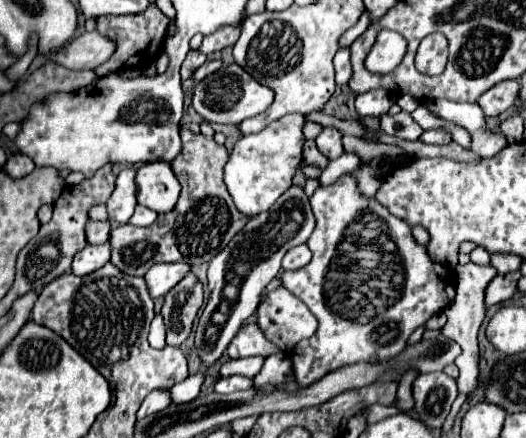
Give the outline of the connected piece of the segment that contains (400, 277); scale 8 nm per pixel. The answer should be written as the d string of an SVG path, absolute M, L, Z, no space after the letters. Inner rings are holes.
M351 175L339 177L331 185L319 185L311 195L311 207L317 219L315 231L307 241L313 251L313 259L305 267L281 275L283 285L299 297L319 321L317 333L311 339L301 341L291 353L299 385L311 385L325 373L343 365L393 357L405 349L407 339L417 327L425 325L431 315L443 311L453 299L449 269L431 261L427 249L415 243L411 227L403 219L391 215L377 199L363 199L357 181ZM349 225L351 243L341 243L345 241Z

